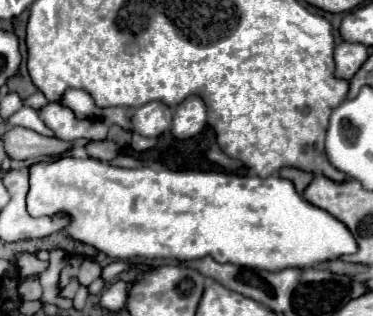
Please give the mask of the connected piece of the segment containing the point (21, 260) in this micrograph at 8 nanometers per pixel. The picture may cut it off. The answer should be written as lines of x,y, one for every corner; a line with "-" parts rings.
20,253
16,267
18,267
18,271
20,271
22,277
28,277
28,275
34,275
36,271
44,271
48,267
48,263
46,261
38,261
34,255

